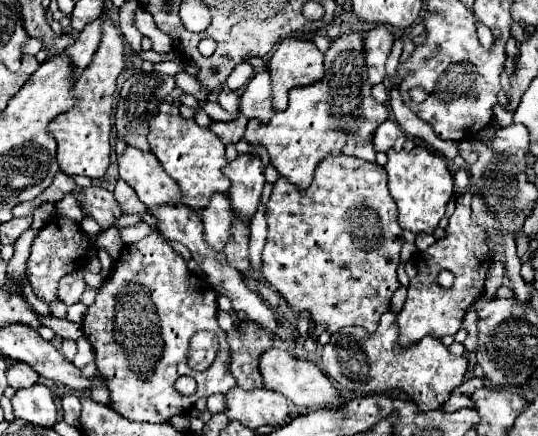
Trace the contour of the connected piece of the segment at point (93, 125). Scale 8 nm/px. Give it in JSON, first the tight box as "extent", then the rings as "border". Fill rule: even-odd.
{"extent":[49,17,123,179],"border":[[[105,17],[103,25],[103,41],[99,51],[95,53],[91,65],[83,71],[75,85],[77,105],[61,113],[49,123],[49,131],[57,139],[57,161],[63,173],[67,175],[85,175],[91,179],[99,179],[105,175],[109,167],[109,135],[111,135],[111,105],[115,93],[115,79],[123,71],[123,39],[121,33],[113,27],[109,17]]]}

